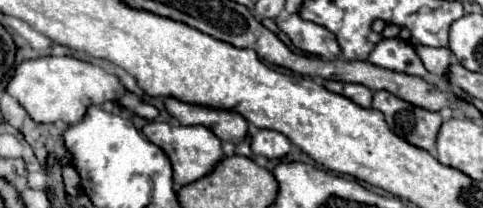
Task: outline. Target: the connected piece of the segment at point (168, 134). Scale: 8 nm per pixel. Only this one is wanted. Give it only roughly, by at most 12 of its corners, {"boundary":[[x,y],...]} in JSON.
{"boundary":[[162,121],[142,133],[170,159],[176,189],[224,157],[206,127]]}

